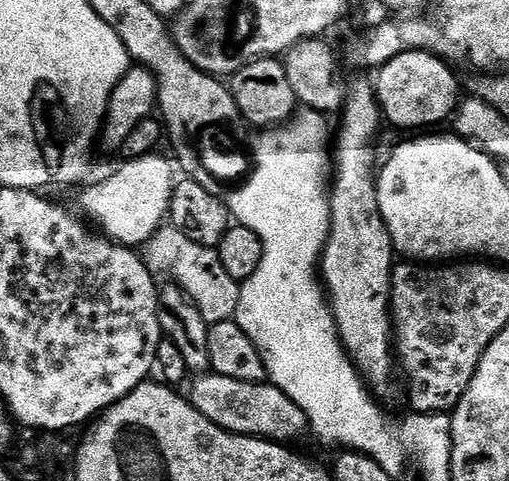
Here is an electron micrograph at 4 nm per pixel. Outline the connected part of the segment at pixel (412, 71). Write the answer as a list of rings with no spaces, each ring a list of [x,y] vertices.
[[[403,52],[386,62],[374,79],[383,119],[396,128],[420,128],[416,130],[427,129],[424,128],[427,124],[440,124],[447,116],[449,119],[462,96],[460,84],[451,70],[449,61],[440,59],[433,52]]]

